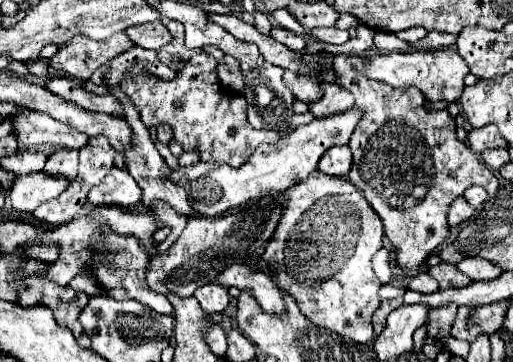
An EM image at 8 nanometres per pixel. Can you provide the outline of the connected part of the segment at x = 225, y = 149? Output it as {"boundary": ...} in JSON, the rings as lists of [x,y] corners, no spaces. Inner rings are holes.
{"boundary":[[[209,54],[193,56],[175,80],[125,78],[121,90],[129,94],[129,100],[137,106],[145,126],[157,128],[159,124],[169,124],[183,150],[199,152],[201,162],[227,162],[229,166],[241,166],[261,142],[277,144],[281,140],[281,134],[253,130],[253,126],[249,126],[245,98],[241,94],[227,94],[227,90],[219,86],[217,60]]]}

